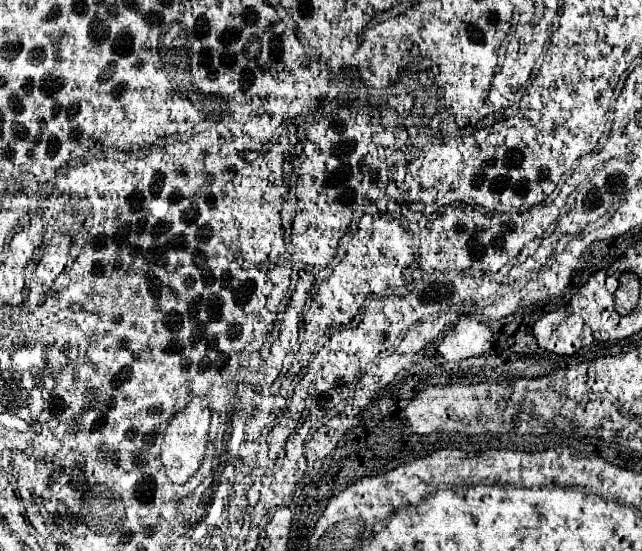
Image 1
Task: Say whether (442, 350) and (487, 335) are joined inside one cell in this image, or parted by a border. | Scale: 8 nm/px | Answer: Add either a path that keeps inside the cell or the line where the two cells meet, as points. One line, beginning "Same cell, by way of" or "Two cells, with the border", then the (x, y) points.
Same cell, by way of (466, 348)

